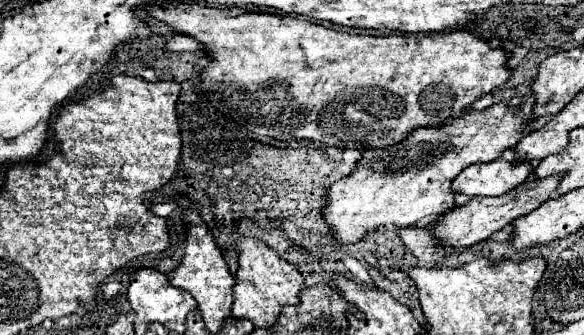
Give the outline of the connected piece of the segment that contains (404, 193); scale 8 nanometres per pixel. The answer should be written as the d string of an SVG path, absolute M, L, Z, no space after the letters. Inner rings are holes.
M497 102L481 112L467 112L465 116L455 118L449 124L435 126L435 128L417 128L413 130L405 142L393 144L391 148L375 148L367 150L359 160L355 172L347 178L341 178L331 184L329 188L329 204L323 210L325 222L335 232L337 240L343 246L359 242L369 230L383 228L393 224L395 228L401 226L415 226L425 216L439 216L455 208L453 196L453 178L473 162L491 162L501 156L501 152L513 148L531 128L535 120L531 120L519 106L509 106L507 102Z

